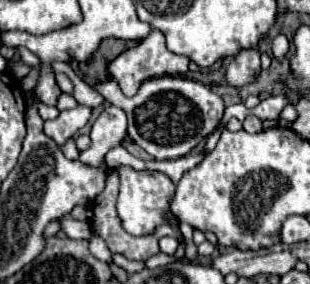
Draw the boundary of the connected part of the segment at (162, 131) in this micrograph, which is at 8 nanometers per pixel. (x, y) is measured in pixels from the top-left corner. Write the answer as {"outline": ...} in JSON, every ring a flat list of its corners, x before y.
{"outline":[[157,77,157,79,149,79,149,81,145,81,139,87,139,93,133,95,133,97,125,97,113,79,109,79,105,83,97,83,95,91,101,93,107,103,127,111,127,115,129,115,129,137,139,147,143,147,149,155,153,155,155,159,179,159,179,157,187,155,209,133,213,133,217,129,217,125,219,125,219,121,223,117,223,111,225,111,225,103,223,103,223,99,217,93,213,93,203,83,187,79,187,77]]}

